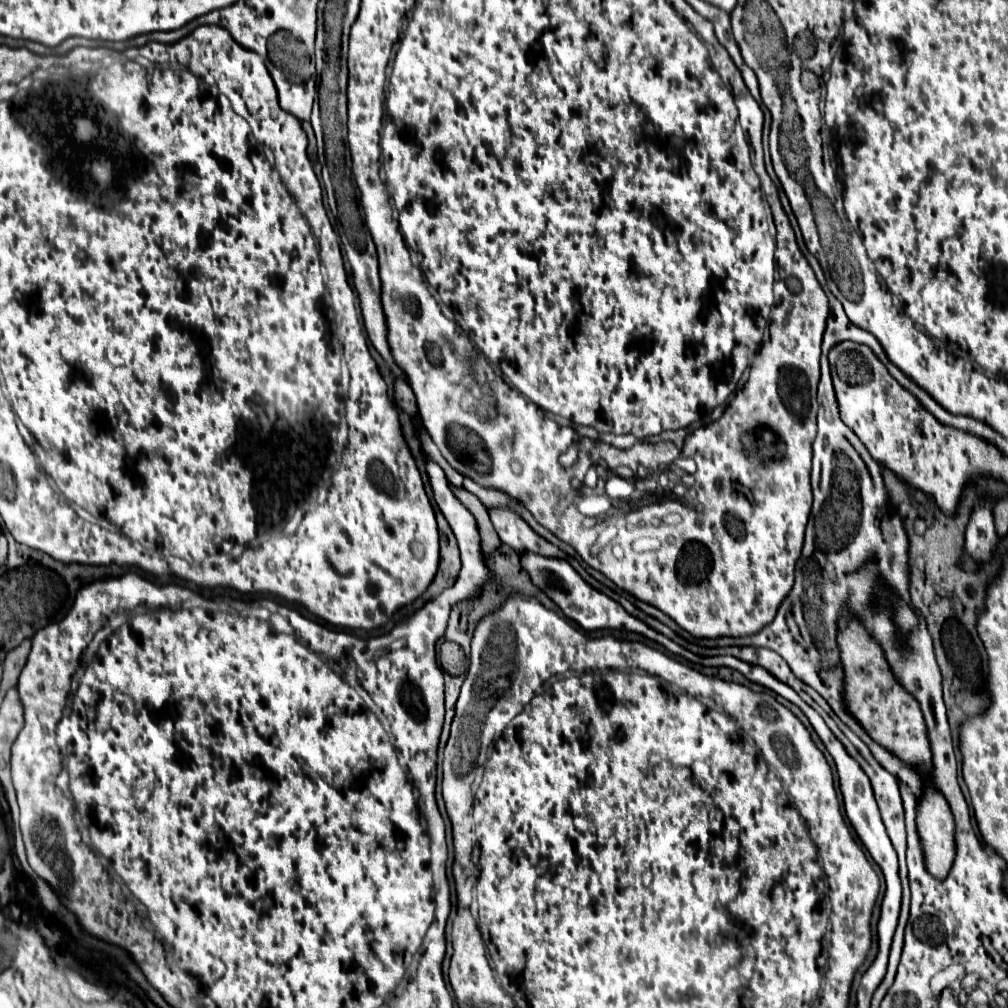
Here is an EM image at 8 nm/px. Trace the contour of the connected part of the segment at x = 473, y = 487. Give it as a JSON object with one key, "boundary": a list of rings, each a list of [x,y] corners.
{"boundary":[[[464,476],[464,488],[470,490],[472,494],[476,494],[486,508],[504,506],[504,504],[510,504],[512,502],[512,496],[510,494],[506,494],[502,490],[494,490],[494,488],[484,488],[484,486],[476,484],[472,478],[466,478],[466,476]]]}

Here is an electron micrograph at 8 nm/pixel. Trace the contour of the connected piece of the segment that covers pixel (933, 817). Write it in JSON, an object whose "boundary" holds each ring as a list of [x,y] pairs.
{"boundary":[[[928,790],[918,802],[918,832],[928,870],[936,878],[944,878],[954,860],[954,818],[936,790]]]}

